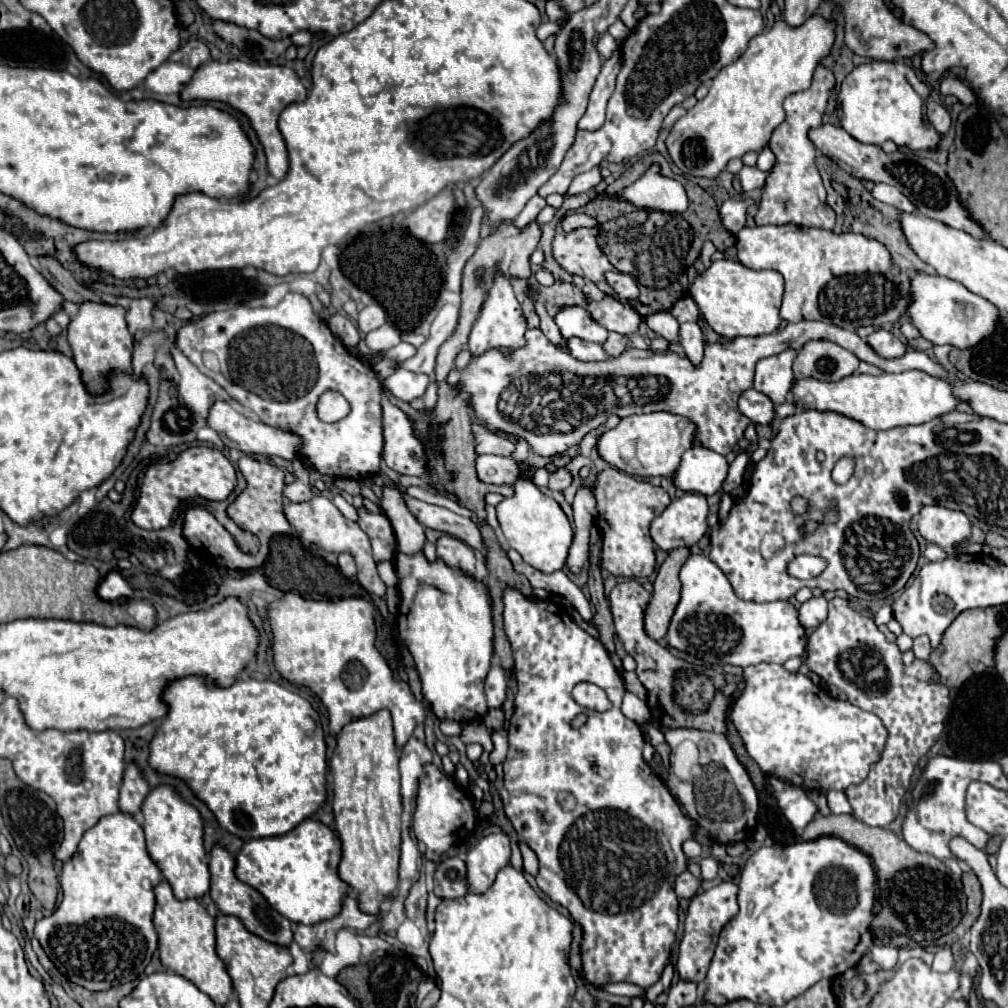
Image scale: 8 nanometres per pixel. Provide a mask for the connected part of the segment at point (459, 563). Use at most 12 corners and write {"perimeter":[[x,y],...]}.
{"perimeter":[[442,534],[438,556],[454,568],[474,574],[474,552],[462,540]]}

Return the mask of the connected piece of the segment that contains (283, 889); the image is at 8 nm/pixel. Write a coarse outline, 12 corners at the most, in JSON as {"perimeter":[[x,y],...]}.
{"perimeter":[[336,828],[248,840],[236,876],[282,916],[332,920],[348,884]]}

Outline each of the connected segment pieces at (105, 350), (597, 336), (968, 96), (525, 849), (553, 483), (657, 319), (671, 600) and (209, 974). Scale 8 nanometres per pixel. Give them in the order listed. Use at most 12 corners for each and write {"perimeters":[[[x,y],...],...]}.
{"perimeters":[[[82,302],[68,324],[90,392],[128,370],[134,338],[118,304]],[[562,306],[554,320],[566,338],[604,344],[608,330],[584,306]],[[952,75],[942,78],[940,93],[952,94],[964,105],[977,100],[963,80]],[[524,840],[518,842],[524,872],[536,876],[538,856]],[[564,468],[550,474],[548,488],[564,490],[570,484],[570,474]],[[670,312],[646,316],[650,330],[678,340],[678,320]],[[676,548],[658,570],[646,632],[662,640],[680,602],[678,572],[690,548]],[[154,888],[160,962],[218,1006],[234,988],[214,918],[196,898]]]}

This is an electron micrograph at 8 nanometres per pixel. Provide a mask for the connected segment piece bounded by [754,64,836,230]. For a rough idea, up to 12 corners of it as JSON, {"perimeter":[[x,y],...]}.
{"perimeter":[[818,64],[808,90],[784,100],[756,224],[834,228],[816,148],[836,84]]}

